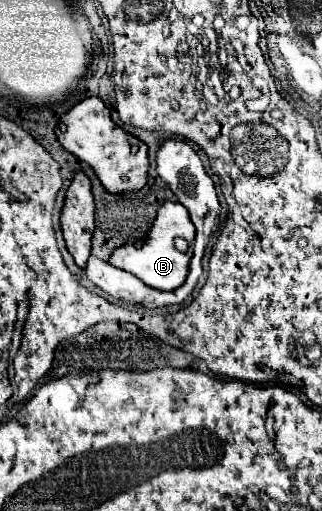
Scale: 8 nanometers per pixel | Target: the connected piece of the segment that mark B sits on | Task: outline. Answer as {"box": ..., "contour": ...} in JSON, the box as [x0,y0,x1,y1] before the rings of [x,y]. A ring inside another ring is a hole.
{"box":[109,200,195,290],"contour":[[[167,200],[155,218],[155,224],[151,226],[151,232],[147,234],[145,240],[141,242],[133,242],[133,244],[125,244],[123,248],[115,248],[115,252],[109,256],[109,264],[135,274],[141,282],[145,282],[151,288],[157,290],[175,290],[179,288],[189,272],[189,260],[193,256],[193,240],[195,240],[195,228],[191,218],[187,216],[187,210],[183,208],[183,204],[175,202],[175,200]],[[181,236],[189,242],[189,250],[187,252],[179,252],[175,248],[175,238]]]}

